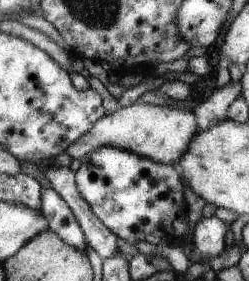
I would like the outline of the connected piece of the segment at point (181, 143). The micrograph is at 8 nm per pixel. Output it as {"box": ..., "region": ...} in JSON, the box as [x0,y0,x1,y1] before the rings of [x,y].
{"box":[65,100,198,165],"region":[[[139,100],[95,121],[91,131],[74,141],[65,152],[72,160],[82,161],[99,147],[119,147],[157,163],[176,165],[187,153],[187,147],[197,133],[198,121],[193,110],[187,111],[183,107],[173,105],[152,105]]]}

